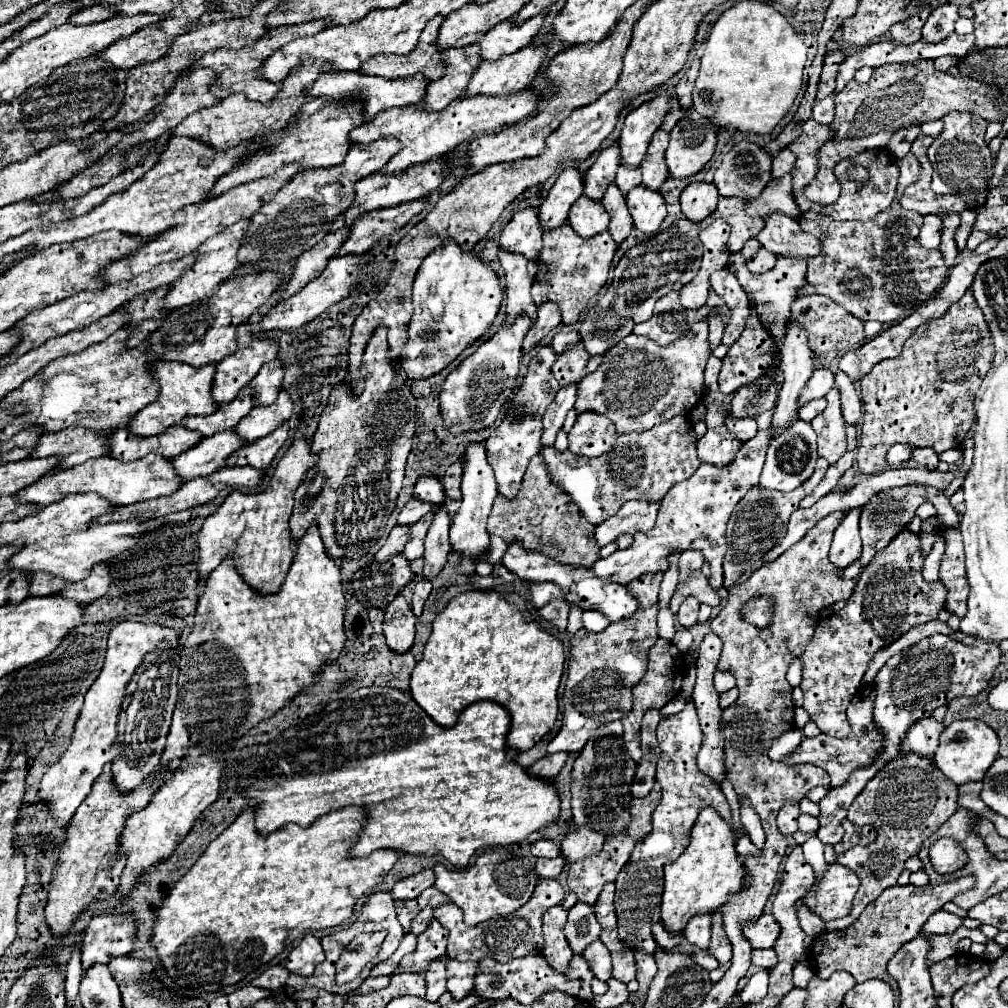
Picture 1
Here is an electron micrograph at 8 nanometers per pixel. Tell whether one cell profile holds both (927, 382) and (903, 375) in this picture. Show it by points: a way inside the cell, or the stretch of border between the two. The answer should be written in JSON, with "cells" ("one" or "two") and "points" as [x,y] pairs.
{"cells":"one","points":[[911,381]]}

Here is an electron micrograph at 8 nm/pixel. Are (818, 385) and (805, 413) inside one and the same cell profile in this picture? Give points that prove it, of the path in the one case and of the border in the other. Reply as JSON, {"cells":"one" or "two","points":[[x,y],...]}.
{"cells":"two","points":[[800,408],[805,403],[807,403],[807,401],[811,401],[811,399],[825,397]]}

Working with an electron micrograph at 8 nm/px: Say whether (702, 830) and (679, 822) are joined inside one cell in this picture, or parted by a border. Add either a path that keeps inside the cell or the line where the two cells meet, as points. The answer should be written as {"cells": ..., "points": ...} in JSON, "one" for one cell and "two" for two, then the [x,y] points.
{"cells":"two","points":[[664,875],[664,864],[676,861],[687,848],[691,829],[699,813],[705,807],[713,806],[721,817],[730,822]]}

